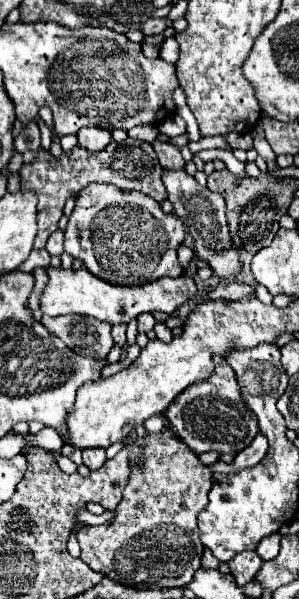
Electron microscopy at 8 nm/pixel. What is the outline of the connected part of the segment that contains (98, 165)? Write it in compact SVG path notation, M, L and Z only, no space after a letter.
M126 138L124 142L110 142L100 152L84 150L82 146L74 146L70 154L62 154L60 158L54 158L48 150L40 148L36 152L36 158L30 164L24 164L20 170L20 182L22 190L34 190L38 194L38 234L34 248L44 248L48 236L58 230L58 220L62 216L62 208L68 196L76 196L82 188L86 188L92 182L100 184L114 184L124 192L138 190L142 194L148 194L156 202L166 200L166 190L160 180L162 166L156 158L156 152L150 142Z

